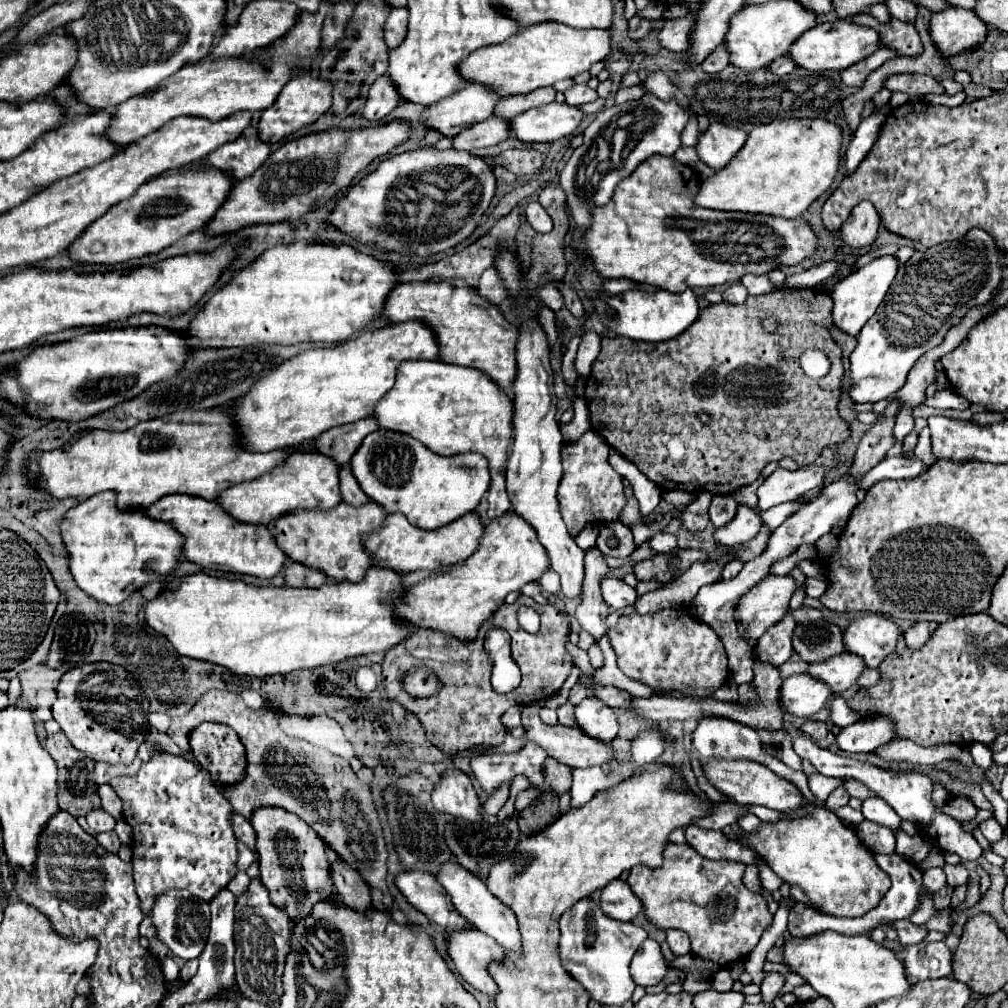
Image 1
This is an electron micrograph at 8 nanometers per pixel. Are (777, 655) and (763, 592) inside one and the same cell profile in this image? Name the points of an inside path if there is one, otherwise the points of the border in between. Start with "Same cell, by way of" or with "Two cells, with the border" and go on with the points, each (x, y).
Two cells, with the border (754, 644), (767, 629), (779, 623), (788, 613)

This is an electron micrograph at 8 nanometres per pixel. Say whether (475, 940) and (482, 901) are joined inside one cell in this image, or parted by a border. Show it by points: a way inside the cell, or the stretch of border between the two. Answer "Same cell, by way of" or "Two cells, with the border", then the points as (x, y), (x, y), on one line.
Two cells, with the border (472, 928), (478, 929), (479, 931), (482, 931), (484, 934), (489, 935), (489, 937), (495, 939), (495, 941), (501, 947), (504, 947), (505, 951)

